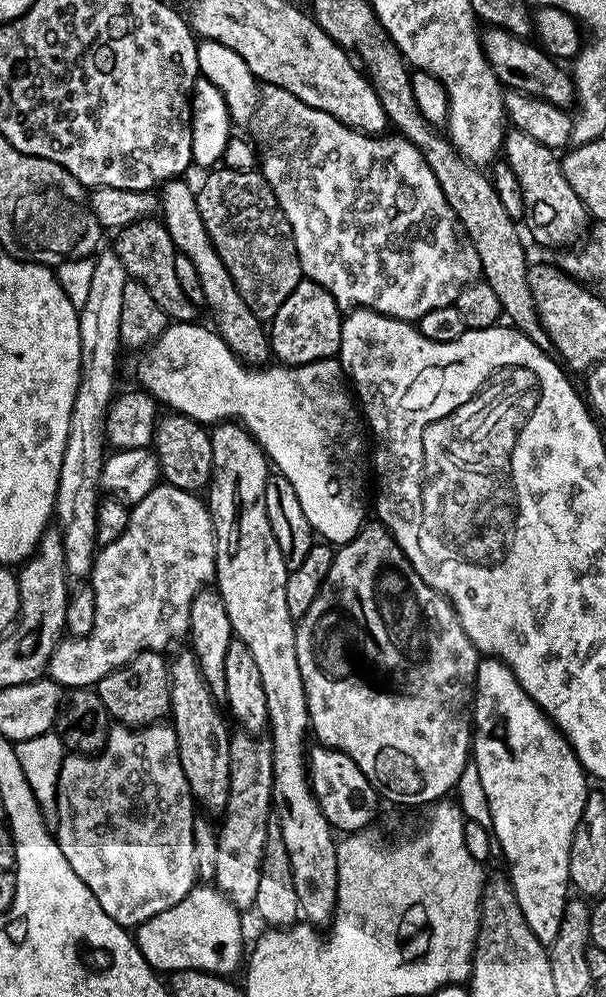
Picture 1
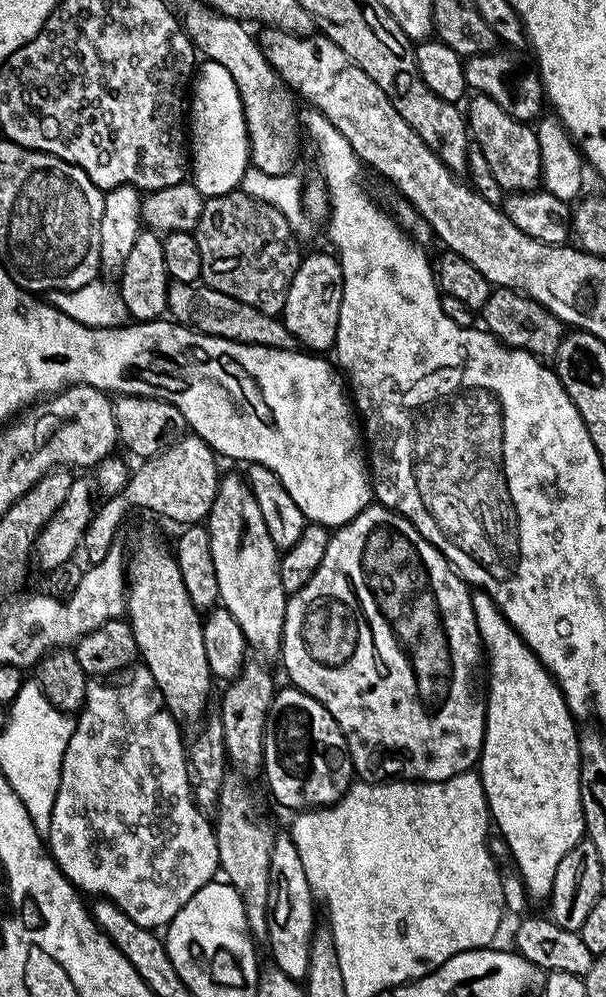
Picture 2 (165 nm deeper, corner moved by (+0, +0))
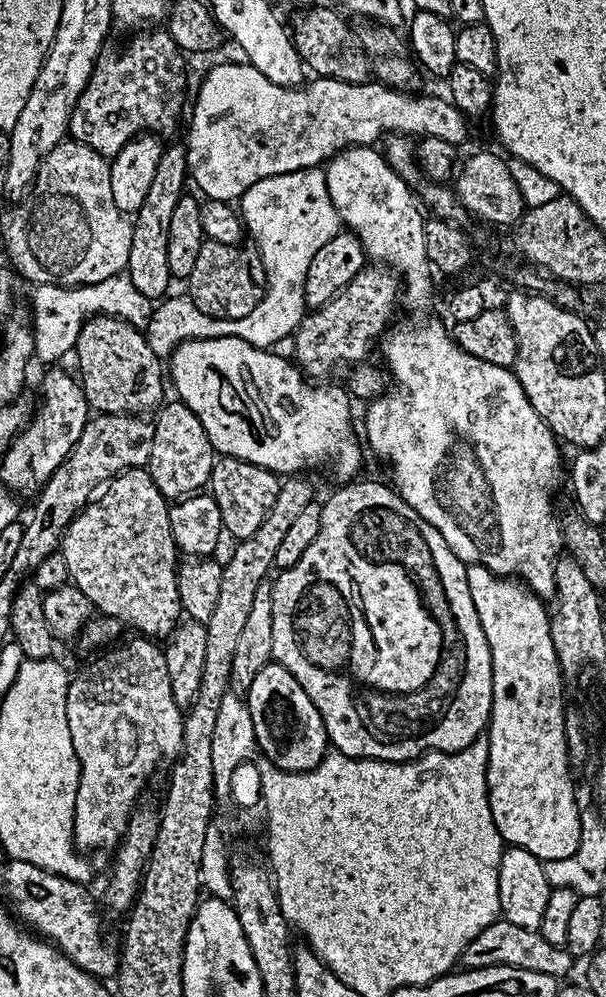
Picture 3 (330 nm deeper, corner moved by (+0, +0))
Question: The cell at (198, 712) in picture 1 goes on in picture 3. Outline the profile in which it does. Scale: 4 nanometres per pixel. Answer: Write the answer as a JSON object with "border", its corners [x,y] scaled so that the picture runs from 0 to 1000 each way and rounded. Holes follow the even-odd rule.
{"border":[[[215,469],[134,511],[106,534],[96,551],[109,560],[114,583],[149,600],[157,613],[190,620],[200,627],[226,630],[231,633],[226,635],[238,640],[276,640],[300,622],[290,583],[294,551],[281,536],[279,509],[279,503],[262,493],[249,475],[238,469]]]}

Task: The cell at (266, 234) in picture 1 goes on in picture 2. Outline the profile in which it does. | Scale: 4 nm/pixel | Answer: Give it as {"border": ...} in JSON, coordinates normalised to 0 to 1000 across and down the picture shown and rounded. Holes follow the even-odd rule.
{"border":[[[399,192],[375,193],[365,197],[342,198],[333,215],[320,230],[327,243],[327,255],[333,255],[330,281],[345,289],[380,296],[411,307],[424,308],[439,316],[460,318],[469,311],[472,295],[498,260],[490,234],[482,232],[479,223],[452,207]]]}

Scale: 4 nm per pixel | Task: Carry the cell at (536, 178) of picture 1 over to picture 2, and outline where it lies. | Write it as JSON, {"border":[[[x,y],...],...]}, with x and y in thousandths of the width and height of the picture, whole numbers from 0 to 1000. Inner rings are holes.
{"border":[[[790,94],[771,101],[769,123],[777,143],[785,144],[802,158],[809,172],[814,173],[822,187],[833,194],[875,193],[893,188],[891,179],[891,147],[883,127],[876,123],[850,120],[815,102],[815,98]]]}

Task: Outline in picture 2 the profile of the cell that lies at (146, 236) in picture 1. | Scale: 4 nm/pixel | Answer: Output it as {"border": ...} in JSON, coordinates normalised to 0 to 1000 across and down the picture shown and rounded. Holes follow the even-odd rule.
{"border":[[[282,282],[276,291],[277,313],[282,320],[305,329],[343,337],[363,337],[368,341],[389,341],[396,345],[431,346],[434,349],[459,349],[487,352],[493,345],[460,318],[439,316],[424,308],[370,296],[338,285],[310,285]]]}

